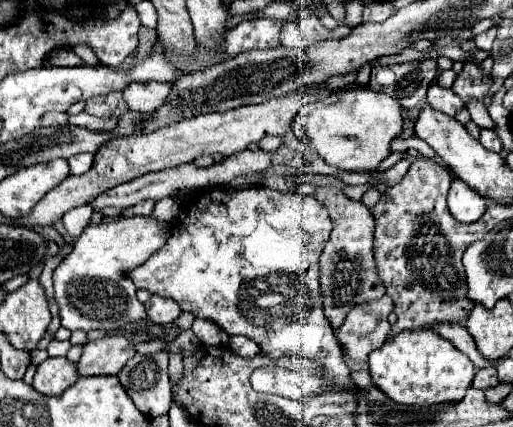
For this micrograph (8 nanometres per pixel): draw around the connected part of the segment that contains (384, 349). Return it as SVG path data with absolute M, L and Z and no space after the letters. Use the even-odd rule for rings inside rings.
M406 330L388 338L368 358L372 382L394 402L410 406L434 406L460 402L474 378L474 366L466 354L432 330Z

